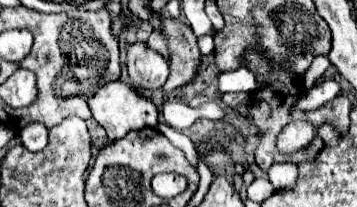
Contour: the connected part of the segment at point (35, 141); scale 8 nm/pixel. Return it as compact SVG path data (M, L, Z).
M30 123L18 131L18 137L28 151L42 151L48 145L48 127L44 123Z

